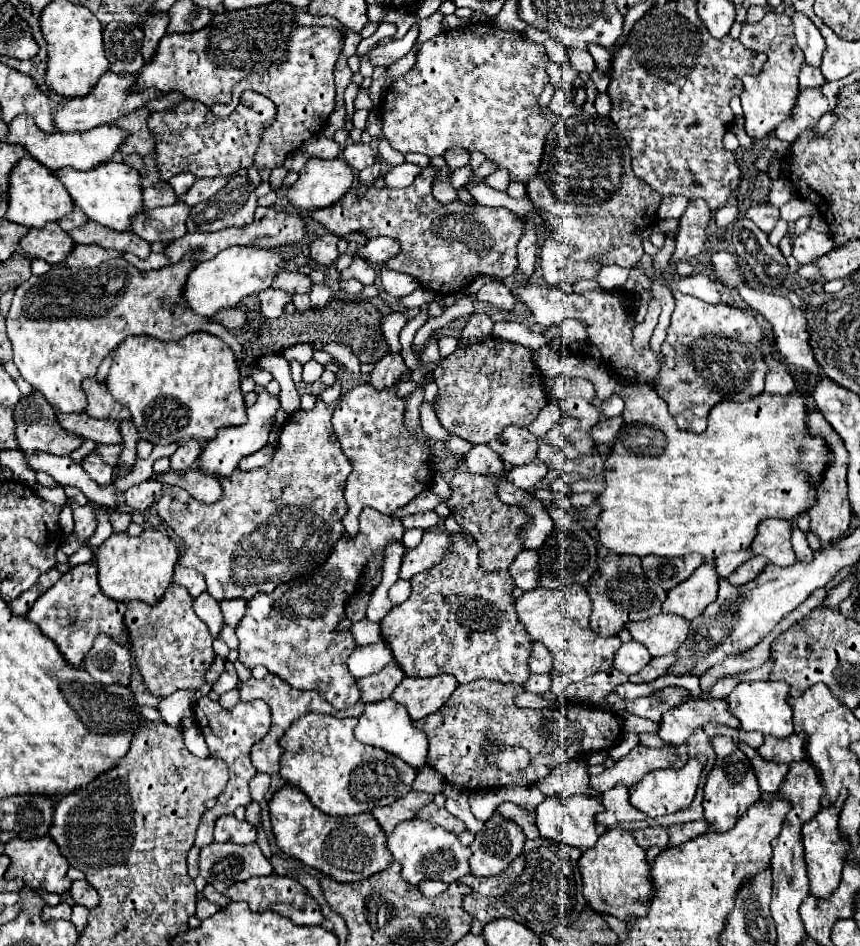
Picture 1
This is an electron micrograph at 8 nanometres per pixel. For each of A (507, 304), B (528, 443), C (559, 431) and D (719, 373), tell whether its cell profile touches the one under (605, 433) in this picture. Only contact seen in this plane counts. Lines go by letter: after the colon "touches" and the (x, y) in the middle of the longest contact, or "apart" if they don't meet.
A: apart
B: apart
C: touches (589, 433)
D: apart

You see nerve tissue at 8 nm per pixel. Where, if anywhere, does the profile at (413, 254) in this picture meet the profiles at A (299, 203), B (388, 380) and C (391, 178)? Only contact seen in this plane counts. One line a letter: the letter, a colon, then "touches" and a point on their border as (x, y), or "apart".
A: touches (333, 203)
B: apart
C: touches (404, 186)

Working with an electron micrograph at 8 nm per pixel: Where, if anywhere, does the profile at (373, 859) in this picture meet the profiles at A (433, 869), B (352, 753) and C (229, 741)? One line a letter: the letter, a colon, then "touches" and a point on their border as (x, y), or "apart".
A: touches (388, 849)
B: touches (320, 808)
C: apart

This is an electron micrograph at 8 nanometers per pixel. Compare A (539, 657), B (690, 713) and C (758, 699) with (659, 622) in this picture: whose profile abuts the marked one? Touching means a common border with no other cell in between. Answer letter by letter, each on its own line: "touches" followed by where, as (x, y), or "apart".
A: apart
B: apart
C: apart

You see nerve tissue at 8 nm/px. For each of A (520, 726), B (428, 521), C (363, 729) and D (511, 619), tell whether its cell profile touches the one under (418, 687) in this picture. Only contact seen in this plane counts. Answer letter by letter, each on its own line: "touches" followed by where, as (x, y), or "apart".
A: touches (440, 708)
B: apart
C: touches (403, 706)
D: touches (434, 675)

